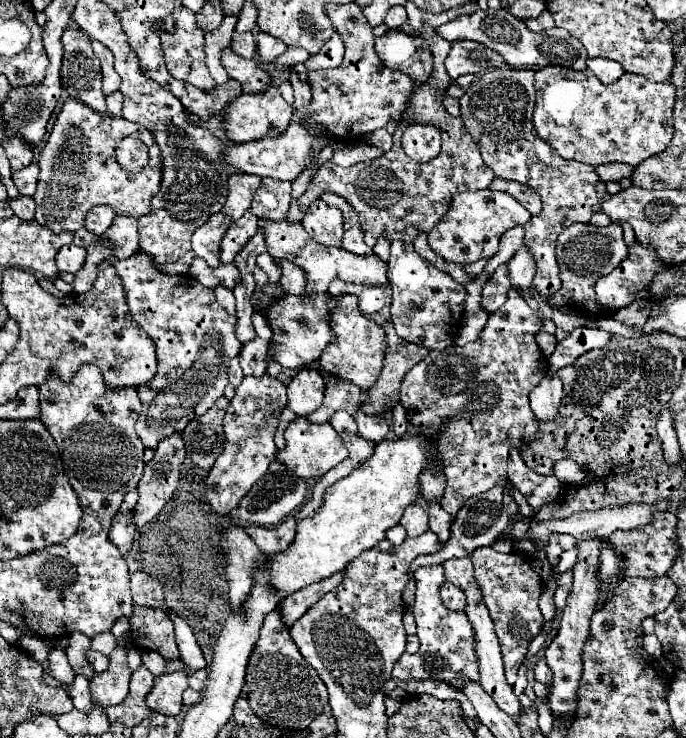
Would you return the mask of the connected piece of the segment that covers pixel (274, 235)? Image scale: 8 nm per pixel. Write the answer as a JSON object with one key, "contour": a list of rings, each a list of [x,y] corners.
{"contour":[[[259,218],[259,230],[265,236],[265,244],[267,244],[267,254],[275,256],[275,258],[287,258],[293,264],[297,264],[307,278],[305,284],[305,296],[311,294],[321,294],[327,292],[329,282],[339,278],[343,282],[353,282],[353,284],[373,284],[373,286],[387,286],[387,264],[383,260],[379,260],[379,256],[355,256],[343,248],[327,248],[323,244],[315,244],[313,238],[309,238],[309,234],[303,230],[303,226],[291,226],[291,222],[279,220],[279,222],[271,222],[267,218]]]}

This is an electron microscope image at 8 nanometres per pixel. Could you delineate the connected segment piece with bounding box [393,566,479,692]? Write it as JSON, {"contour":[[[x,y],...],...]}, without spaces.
{"contour":[[[427,566],[415,570],[415,602],[413,614],[416,622],[416,635],[421,648],[415,654],[403,652],[393,666],[393,678],[399,680],[439,680],[463,692],[463,678],[479,682],[479,664],[475,662],[475,634],[465,612],[447,610],[439,598],[439,586],[445,582],[443,566]]]}

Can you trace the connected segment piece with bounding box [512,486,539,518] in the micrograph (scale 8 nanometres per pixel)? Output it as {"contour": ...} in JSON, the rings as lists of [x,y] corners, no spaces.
{"contour":[[[512,486],[512,497],[518,504],[520,515],[522,514],[523,517],[527,518],[535,518],[535,514],[537,514],[539,510],[531,510],[531,506],[527,504],[524,496],[514,486]]]}

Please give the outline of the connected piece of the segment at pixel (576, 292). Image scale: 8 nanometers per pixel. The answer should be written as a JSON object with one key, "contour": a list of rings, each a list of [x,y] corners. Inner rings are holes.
{"contour":[[[611,222],[607,228],[597,228],[593,224],[569,226],[557,238],[557,262],[559,262],[559,270],[561,270],[563,288],[551,298],[551,302],[555,306],[583,308],[583,310],[587,310],[587,312],[581,312],[585,316],[593,316],[593,318],[605,316],[605,314],[595,314],[595,310],[599,310],[599,302],[595,302],[597,300],[595,298],[595,282],[599,276],[603,276],[603,272],[605,274],[613,272],[625,256],[627,256],[627,244],[623,242],[621,224]]]}

